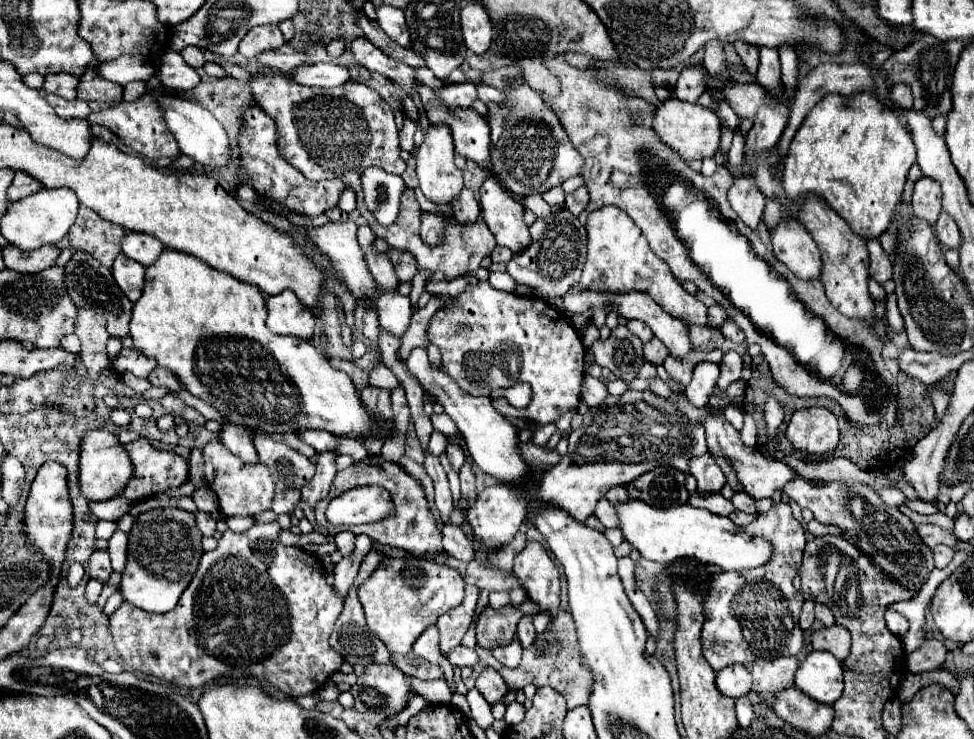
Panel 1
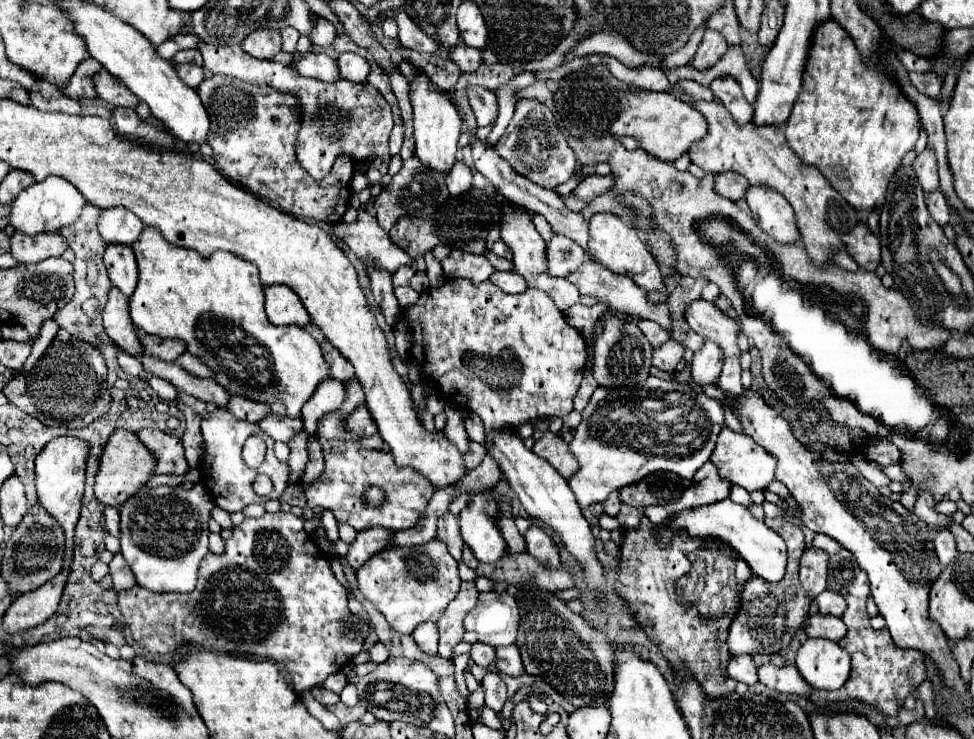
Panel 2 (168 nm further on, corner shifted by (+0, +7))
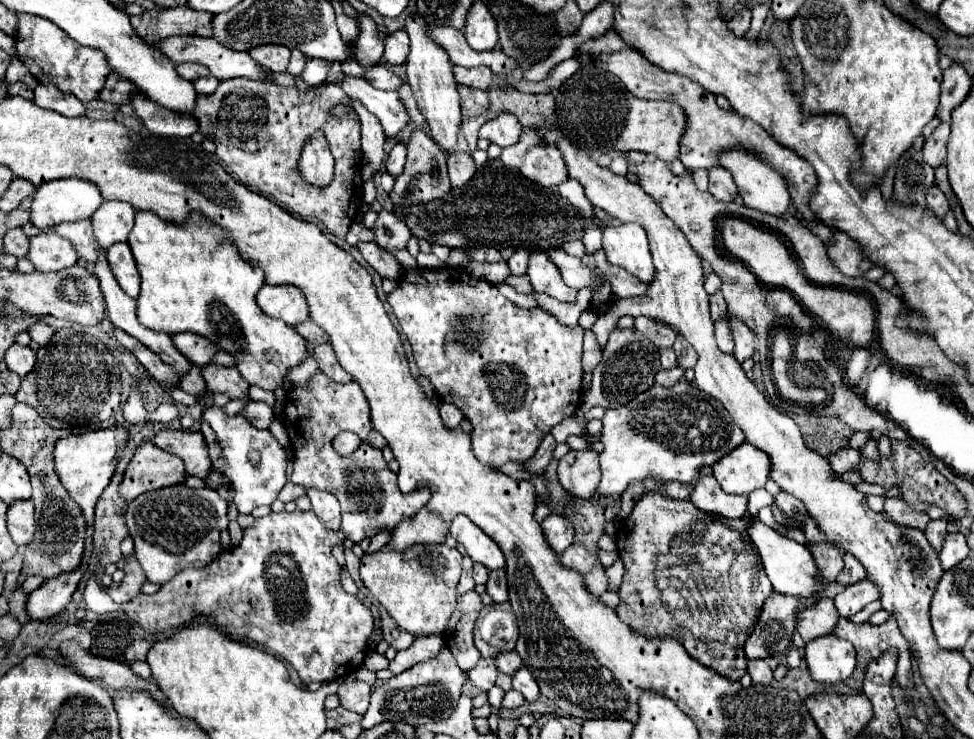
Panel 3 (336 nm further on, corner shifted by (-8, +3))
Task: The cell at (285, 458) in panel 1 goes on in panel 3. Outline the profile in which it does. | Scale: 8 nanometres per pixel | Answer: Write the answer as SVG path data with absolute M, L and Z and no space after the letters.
M211 362L211 364L203 366L201 374L203 374L207 388L213 392L225 392L233 400L247 396L249 384L245 384L245 378L237 372L235 366L227 368L227 366L219 366L219 364Z

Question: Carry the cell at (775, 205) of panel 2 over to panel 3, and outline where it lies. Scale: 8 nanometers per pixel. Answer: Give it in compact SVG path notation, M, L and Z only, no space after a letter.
M735 148L725 150L719 154L719 164L731 172L731 176L739 188L739 196L743 198L745 206L755 208L755 210L765 212L765 214L773 214L773 216L783 216L789 212L791 196L789 196L785 180L773 168L759 162L753 154L747 154L745 150L735 150Z

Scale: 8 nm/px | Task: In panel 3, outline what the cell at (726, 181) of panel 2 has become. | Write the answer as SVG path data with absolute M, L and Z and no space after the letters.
M715 166L709 170L709 192L721 202L731 202L737 196L737 186L725 168Z

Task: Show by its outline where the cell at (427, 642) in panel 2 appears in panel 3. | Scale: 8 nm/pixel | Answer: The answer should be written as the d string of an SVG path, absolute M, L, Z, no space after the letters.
M441 636L415 638L411 648L397 652L397 656L389 662L389 670L393 674L401 674L401 672L405 672L407 668L411 668L411 666L415 666L419 662L437 656L441 648L443 648L443 638Z

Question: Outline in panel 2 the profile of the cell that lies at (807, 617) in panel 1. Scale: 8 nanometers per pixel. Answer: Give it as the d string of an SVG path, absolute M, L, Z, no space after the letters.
M809 546L801 556L799 580L801 580L801 586L809 600L815 600L819 596L819 592L825 590L827 562L829 562L829 556L823 550L813 548L813 546Z

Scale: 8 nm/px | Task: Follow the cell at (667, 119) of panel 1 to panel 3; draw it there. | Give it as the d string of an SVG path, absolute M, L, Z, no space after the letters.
M587 66L567 78L555 94L555 116L563 136L577 148L593 154L607 150L645 152L659 160L673 162L679 158L679 138L685 130L685 112L663 100L641 100L627 92L613 74Z

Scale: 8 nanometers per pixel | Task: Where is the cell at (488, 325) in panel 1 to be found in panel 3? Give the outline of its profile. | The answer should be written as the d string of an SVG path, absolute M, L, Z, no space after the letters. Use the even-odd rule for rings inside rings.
M461 268L405 270L399 286L387 294L387 302L391 304L393 314L413 346L413 356L421 376L435 386L435 392L443 402L459 406L463 416L471 422L473 452L483 464L497 468L505 462L523 464L533 456L533 452L537 452L543 436L549 434L553 426L575 414L581 398L583 376L581 354L585 330L581 326L567 328L543 308L519 308L507 300L495 284L475 278ZM485 302L487 320L477 314L477 310L485 310Z

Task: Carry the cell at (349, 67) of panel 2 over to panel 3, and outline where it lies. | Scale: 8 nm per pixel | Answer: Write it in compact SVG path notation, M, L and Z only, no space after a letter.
M373 66L365 70L365 80L379 90L399 90L403 84L403 80L385 66Z

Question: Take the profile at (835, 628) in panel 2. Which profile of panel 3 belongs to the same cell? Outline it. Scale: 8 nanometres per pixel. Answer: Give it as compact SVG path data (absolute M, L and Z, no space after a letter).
M821 598L813 606L797 614L797 632L805 642L831 634L839 620L839 612L831 598Z

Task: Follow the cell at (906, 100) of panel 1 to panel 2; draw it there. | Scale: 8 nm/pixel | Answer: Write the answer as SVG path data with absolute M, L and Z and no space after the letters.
M911 72L911 74L909 74L909 82L911 82L921 94L939 100L939 96L941 96L941 84L943 84L943 82L939 80L937 74L931 74L931 72L925 72L925 74Z

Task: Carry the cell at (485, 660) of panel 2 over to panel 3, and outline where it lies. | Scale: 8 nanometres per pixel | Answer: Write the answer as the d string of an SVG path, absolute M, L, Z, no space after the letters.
M501 652L501 656L497 656L497 670L505 672L509 676L513 676L513 672L517 672L517 668L521 668L521 658L517 656L517 652Z

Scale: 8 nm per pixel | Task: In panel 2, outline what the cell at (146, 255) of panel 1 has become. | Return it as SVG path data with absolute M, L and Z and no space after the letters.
M125 208L103 210L99 218L99 234L109 244L131 246L139 240L143 228L145 228L143 222L137 216L133 216L133 212L127 212Z

